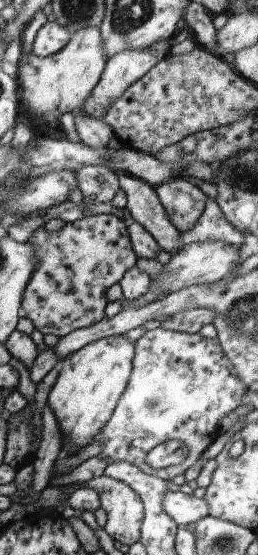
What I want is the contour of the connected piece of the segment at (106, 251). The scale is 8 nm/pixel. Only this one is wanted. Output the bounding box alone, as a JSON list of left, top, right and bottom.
[21,213,138,337]

